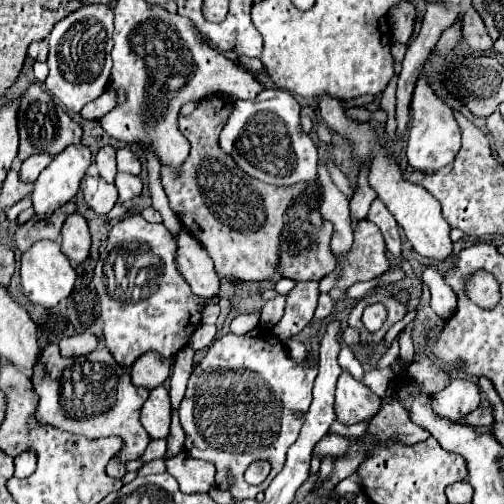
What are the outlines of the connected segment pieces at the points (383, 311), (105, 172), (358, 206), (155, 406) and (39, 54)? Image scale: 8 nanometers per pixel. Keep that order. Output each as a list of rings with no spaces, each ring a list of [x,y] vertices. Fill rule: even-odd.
[[[373,303],[373,305],[367,305],[367,309],[363,311],[363,325],[369,329],[369,331],[379,331],[381,325],[385,323],[387,319],[387,307],[383,303]]]
[[[105,145],[103,149],[99,149],[97,157],[95,157],[95,163],[97,163],[97,169],[99,169],[99,175],[113,183],[115,181],[115,175],[117,175],[117,169],[115,169],[115,147],[111,145]]]
[[[359,169],[359,179],[357,179],[357,193],[351,199],[351,215],[357,219],[365,219],[367,211],[371,207],[371,201],[375,201],[377,193],[371,189],[369,181],[367,181],[367,171]]]
[[[155,387],[141,409],[141,423],[153,439],[165,439],[171,425],[171,403],[167,389]]]
[[[35,41],[27,49],[27,57],[35,61],[45,61],[47,59],[47,41]]]

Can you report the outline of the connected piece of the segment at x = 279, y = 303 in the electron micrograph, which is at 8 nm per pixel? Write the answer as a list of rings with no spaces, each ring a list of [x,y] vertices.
[[[279,295],[273,301],[267,301],[259,311],[261,313],[261,321],[269,323],[269,325],[275,325],[283,315],[283,307],[285,307],[285,295]]]

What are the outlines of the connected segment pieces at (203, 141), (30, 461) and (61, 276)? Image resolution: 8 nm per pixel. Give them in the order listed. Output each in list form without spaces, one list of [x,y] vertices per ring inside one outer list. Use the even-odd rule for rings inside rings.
[[[219,93],[219,95],[203,99],[189,117],[179,117],[179,129],[189,139],[191,153],[189,153],[187,161],[183,163],[179,177],[175,177],[175,173],[167,167],[167,169],[161,169],[161,181],[165,187],[167,199],[169,199],[169,207],[179,217],[179,221],[189,231],[193,231],[195,237],[201,239],[209,257],[215,263],[217,275],[235,277],[239,281],[263,283],[263,281],[271,281],[273,275],[277,273],[281,231],[285,225],[283,215],[285,215],[287,207],[291,205],[291,201],[303,191],[305,183],[297,183],[293,187],[275,187],[275,185],[261,183],[261,181],[245,175],[243,171],[239,171],[235,161],[229,155],[225,155],[217,145],[217,137],[219,137],[231,109],[233,109],[233,103],[229,101],[229,97]]]
[[[27,451],[27,453],[21,453],[15,457],[15,477],[25,479],[33,473],[33,469],[35,469],[35,453],[33,451]]]
[[[37,241],[29,251],[21,255],[21,285],[27,299],[37,305],[55,307],[73,291],[75,277],[75,269],[69,265],[69,259],[61,253],[59,243],[55,241]]]

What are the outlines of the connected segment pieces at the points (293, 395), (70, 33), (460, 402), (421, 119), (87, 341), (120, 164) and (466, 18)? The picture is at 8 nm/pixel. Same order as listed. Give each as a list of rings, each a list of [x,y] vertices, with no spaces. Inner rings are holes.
[[[261,325],[255,327],[253,331],[245,333],[245,335],[233,335],[233,333],[221,335],[221,337],[215,339],[215,343],[209,347],[209,351],[207,351],[207,355],[201,359],[201,363],[197,363],[197,365],[193,367],[193,373],[191,373],[191,379],[189,379],[185,397],[183,397],[181,405],[179,405],[179,419],[181,419],[181,427],[183,427],[183,431],[185,431],[185,449],[187,449],[187,453],[189,453],[191,457],[195,457],[195,459],[205,459],[205,461],[215,463],[215,467],[217,467],[215,483],[217,483],[217,487],[219,487],[221,491],[229,491],[235,499],[255,499],[259,492],[264,492],[264,490],[269,487],[269,483],[273,481],[273,477],[283,469],[283,461],[285,461],[287,449],[289,449],[289,447],[297,441],[297,437],[299,437],[299,429],[301,429],[301,425],[303,425],[303,417],[295,417],[295,411],[303,411],[303,413],[305,413],[305,411],[309,409],[309,405],[311,405],[311,389],[313,389],[313,383],[315,383],[315,373],[317,373],[317,369],[315,369],[313,359],[307,359],[303,365],[297,365],[297,363],[287,355],[285,345],[283,345],[269,329],[265,329],[265,327],[261,327]],[[257,459],[269,459],[271,465],[273,465],[273,469],[271,469],[269,477],[267,477],[263,483],[256,486],[249,485],[244,479],[244,473],[247,471],[247,467],[249,467],[253,461],[257,461]],[[227,475],[231,475],[231,477],[235,479],[233,485],[227,483]]]
[[[89,5],[59,21],[49,35],[49,75],[45,79],[45,89],[51,93],[56,105],[67,112],[79,113],[85,103],[99,97],[107,83],[111,71],[111,41],[113,35],[113,11],[105,5]]]
[[[453,379],[451,385],[433,395],[431,405],[437,415],[451,421],[461,421],[463,415],[471,413],[479,405],[479,387],[471,379]]]
[[[425,71],[419,73],[413,101],[411,101],[411,127],[409,127],[409,141],[407,141],[407,159],[413,169],[439,169],[451,163],[459,151],[461,133],[453,119],[451,109],[435,95],[431,89]]]
[[[83,333],[83,335],[73,335],[73,337],[65,337],[59,343],[61,355],[63,357],[79,357],[79,355],[87,355],[97,347],[97,337],[91,333]]]
[[[123,147],[123,149],[117,149],[117,169],[131,173],[131,175],[139,175],[141,173],[141,161],[137,159],[137,155],[131,149]]]
[[[469,7],[463,15],[463,39],[469,43],[473,51],[487,51],[493,47],[493,41],[485,31],[479,13],[473,7]]]

